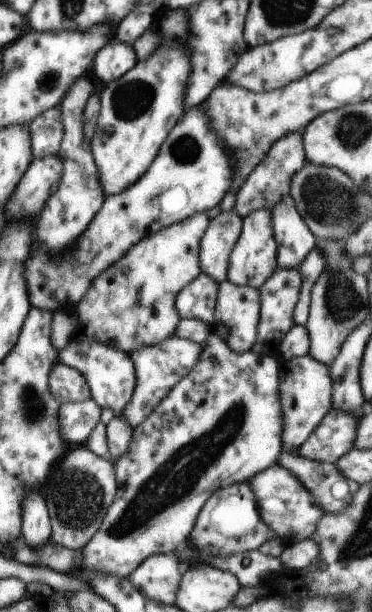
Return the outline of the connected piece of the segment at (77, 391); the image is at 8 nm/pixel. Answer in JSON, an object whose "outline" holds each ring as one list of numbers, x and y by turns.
{"outline":[[57,361,48,381,53,396,63,404,81,402,92,398,88,379,76,367]]}

